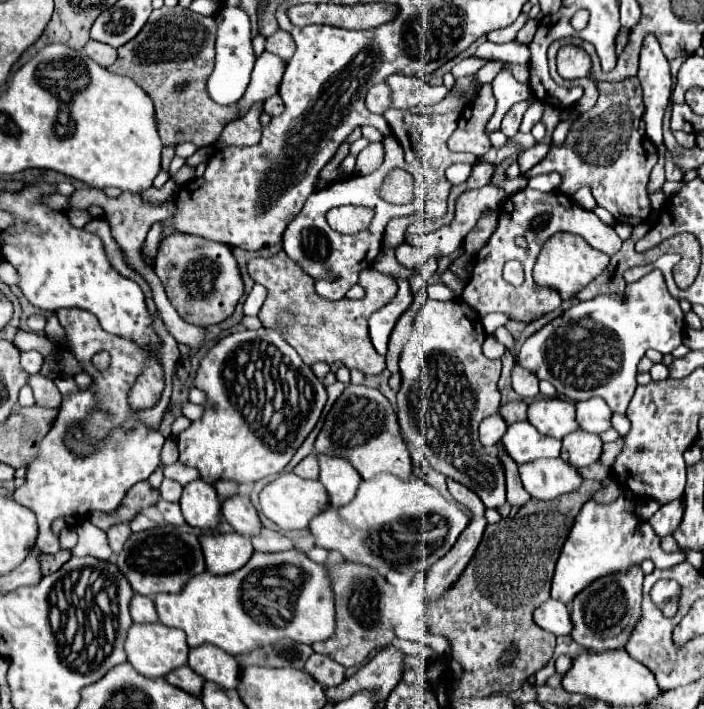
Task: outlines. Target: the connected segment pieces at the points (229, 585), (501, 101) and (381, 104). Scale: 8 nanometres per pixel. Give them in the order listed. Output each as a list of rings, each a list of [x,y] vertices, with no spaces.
[[[295,550],[277,554],[255,552],[247,566],[227,576],[213,576],[209,572],[203,572],[191,578],[191,582],[187,582],[187,586],[179,594],[157,594],[155,606],[163,624],[185,630],[189,648],[215,644],[231,656],[253,652],[283,638],[313,644],[319,640],[329,640],[335,634],[335,594],[331,588],[329,570],[321,564],[311,562],[303,552]]]
[[[501,70],[501,72],[493,78],[491,86],[493,86],[493,94],[495,94],[495,98],[497,98],[497,110],[495,110],[495,114],[491,116],[491,120],[489,120],[487,126],[485,126],[485,134],[487,134],[487,136],[491,136],[495,130],[499,130],[503,116],[507,114],[507,110],[509,110],[515,102],[527,100],[527,98],[531,96],[529,84],[519,84],[507,70]]]
[[[375,84],[365,98],[365,104],[375,114],[385,114],[391,108],[391,88],[387,84]]]

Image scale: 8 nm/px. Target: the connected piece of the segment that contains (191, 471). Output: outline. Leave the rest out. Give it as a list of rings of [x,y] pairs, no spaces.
[[[175,462],[175,464],[167,466],[163,474],[165,474],[165,478],[179,482],[181,486],[187,486],[187,482],[193,482],[193,480],[199,478],[199,472],[195,468],[187,468],[181,462]]]

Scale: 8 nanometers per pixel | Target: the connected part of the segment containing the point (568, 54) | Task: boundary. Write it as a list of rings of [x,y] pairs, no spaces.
[[[563,46],[557,52],[557,72],[566,80],[574,80],[591,74],[591,58],[579,46]]]

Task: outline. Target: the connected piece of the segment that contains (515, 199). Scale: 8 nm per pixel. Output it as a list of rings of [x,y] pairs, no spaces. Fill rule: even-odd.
[[[525,188],[525,190],[509,196],[507,202],[503,204],[501,216],[499,216],[499,228],[493,232],[489,242],[475,254],[475,268],[473,268],[471,280],[467,282],[461,298],[481,316],[485,316],[489,312],[503,312],[509,316],[509,320],[523,322],[523,324],[535,322],[541,316],[557,310],[561,306],[559,294],[555,294],[555,290],[537,286],[531,276],[531,270],[535,266],[535,260],[537,260],[543,244],[547,242],[547,238],[551,238],[557,232],[572,232],[583,236],[591,246],[605,252],[607,256],[613,256],[615,252],[619,252],[619,248],[623,244],[619,240],[613,224],[605,224],[591,210],[577,206],[577,202],[573,198],[569,198],[561,192],[543,194],[539,190]],[[517,236],[523,236],[527,246],[517,246],[515,244]],[[507,260],[519,260],[523,264],[525,282],[521,286],[511,286],[503,280],[501,270]]]

